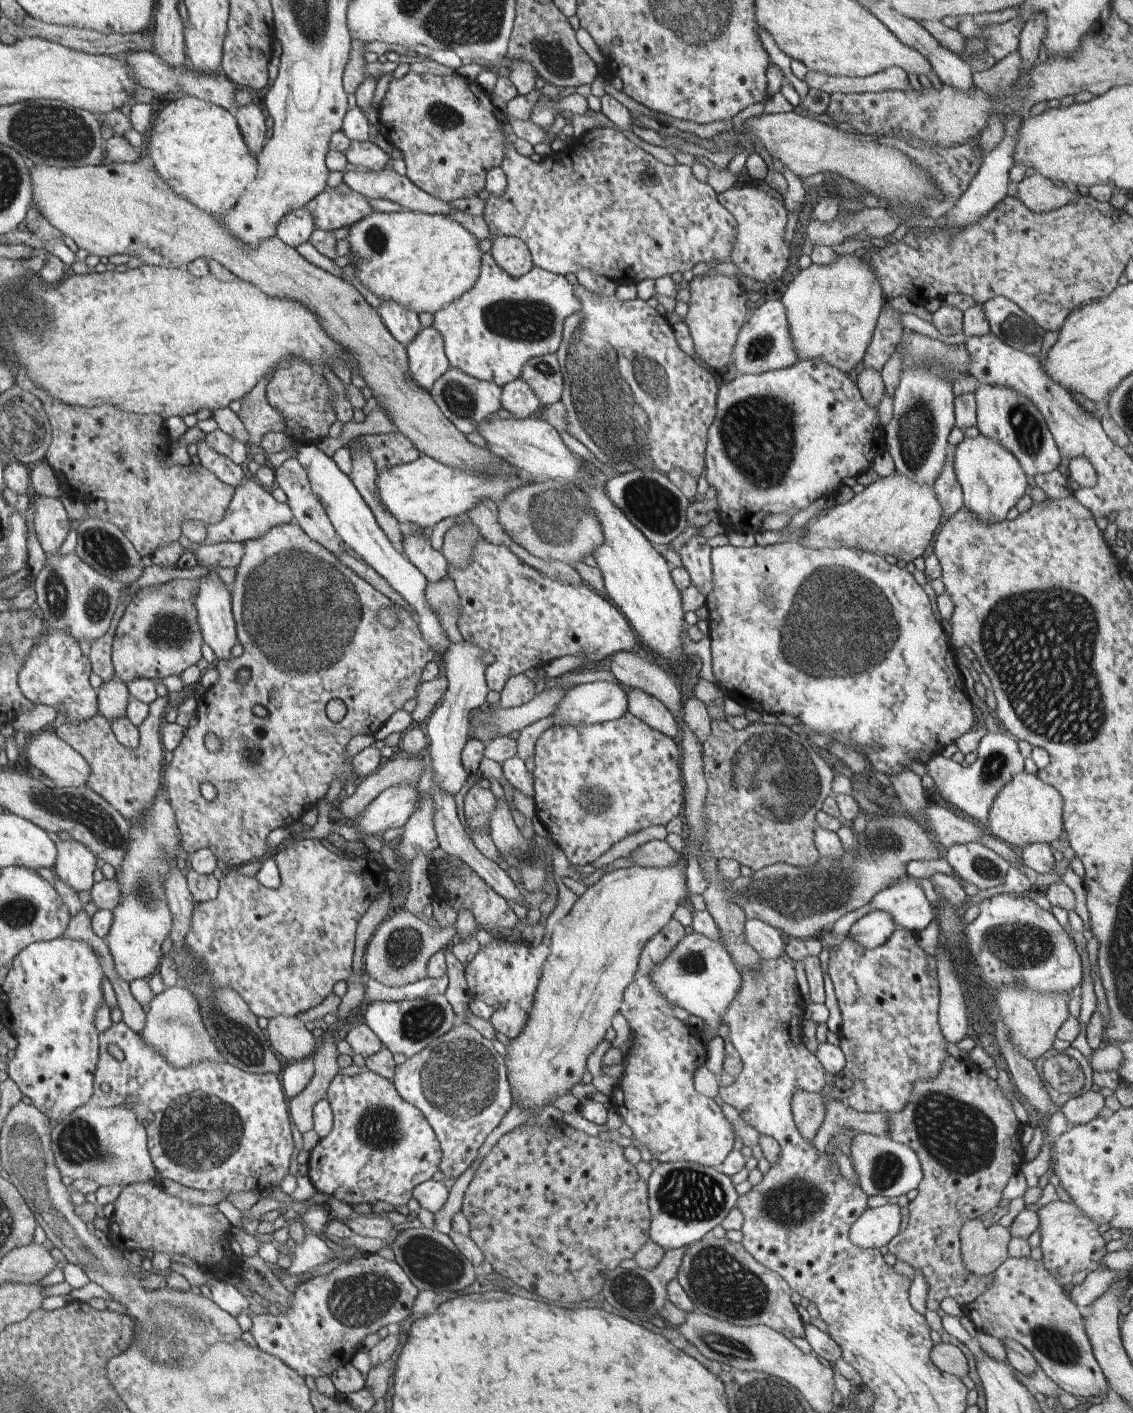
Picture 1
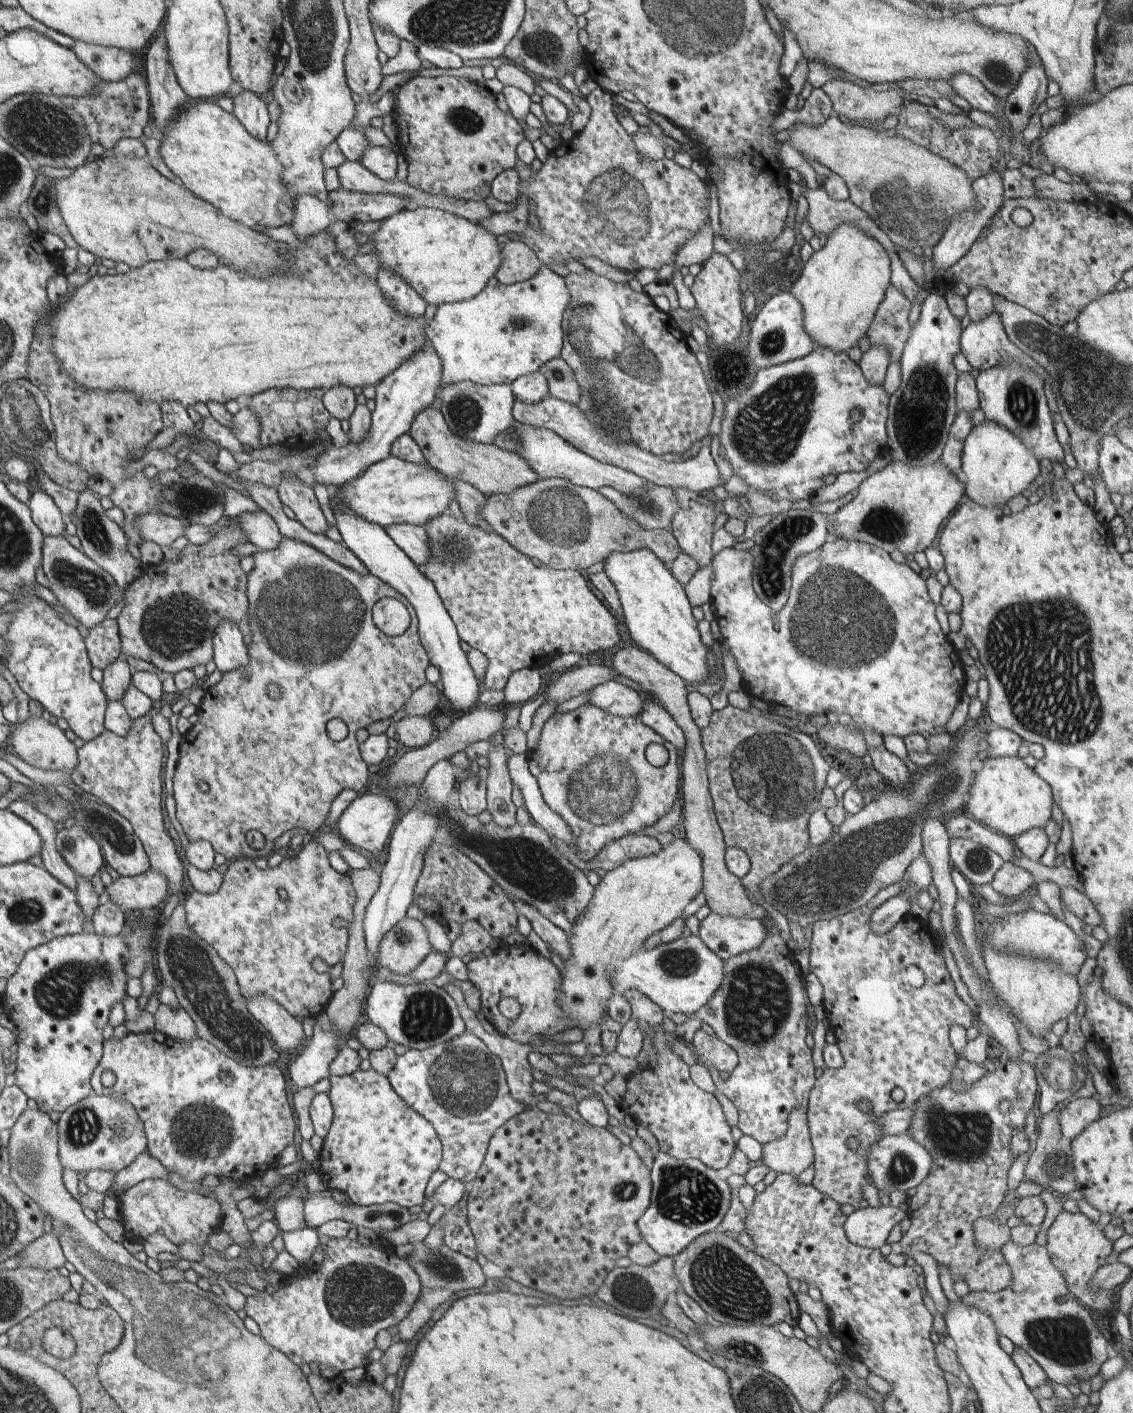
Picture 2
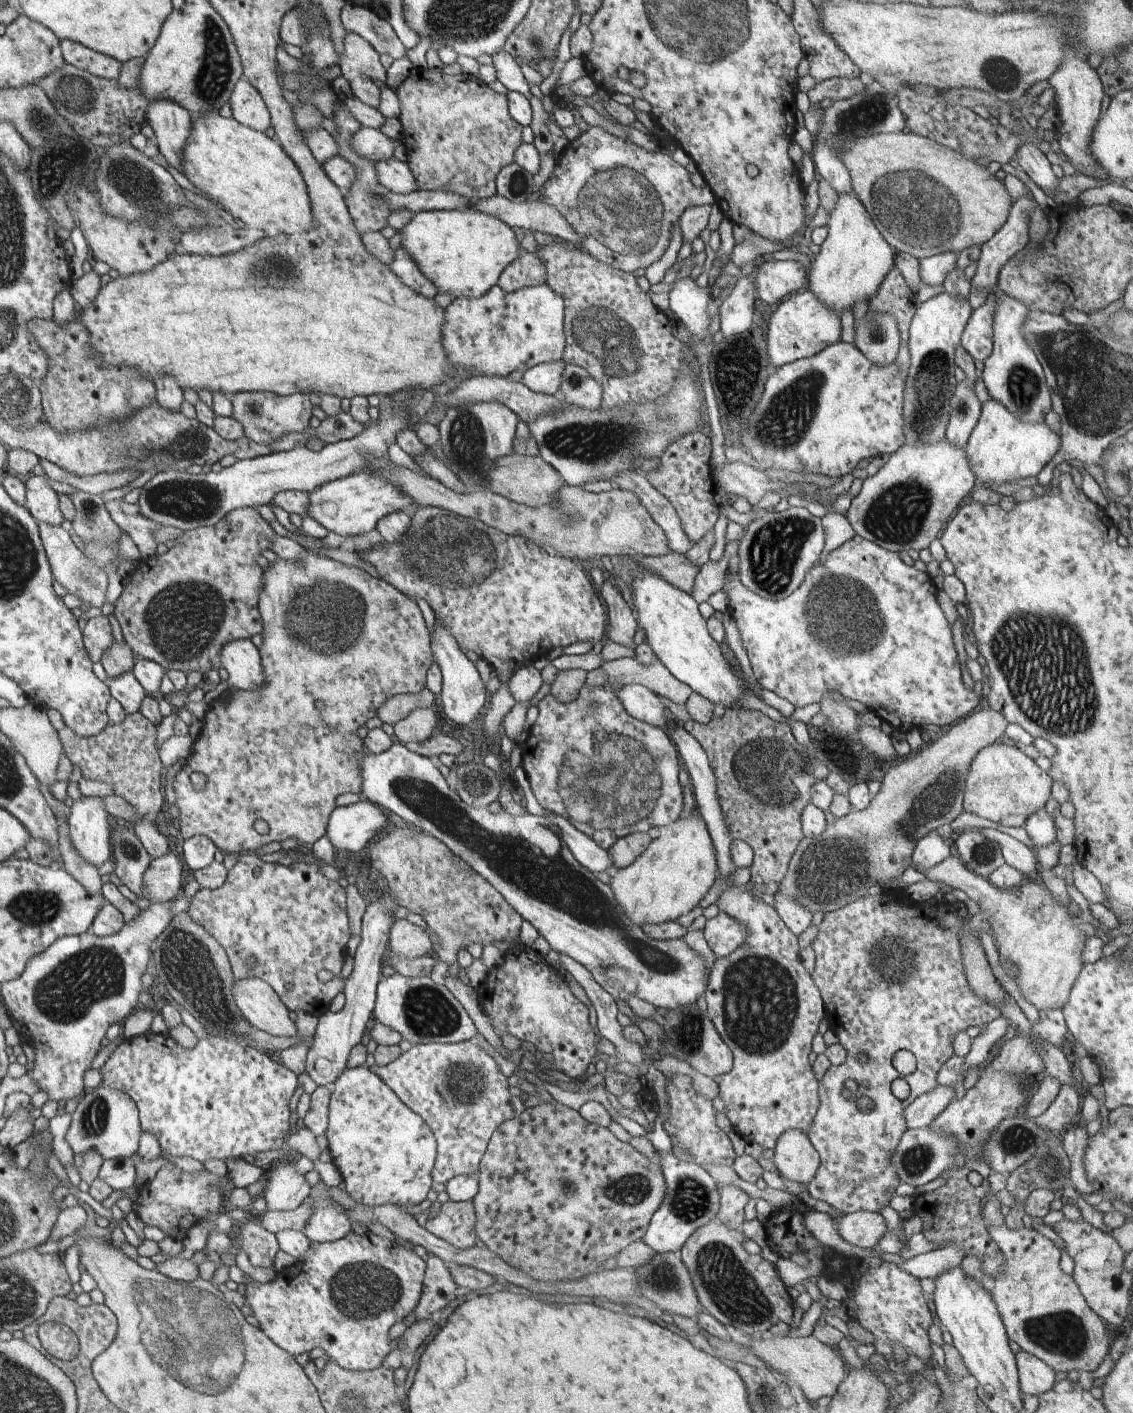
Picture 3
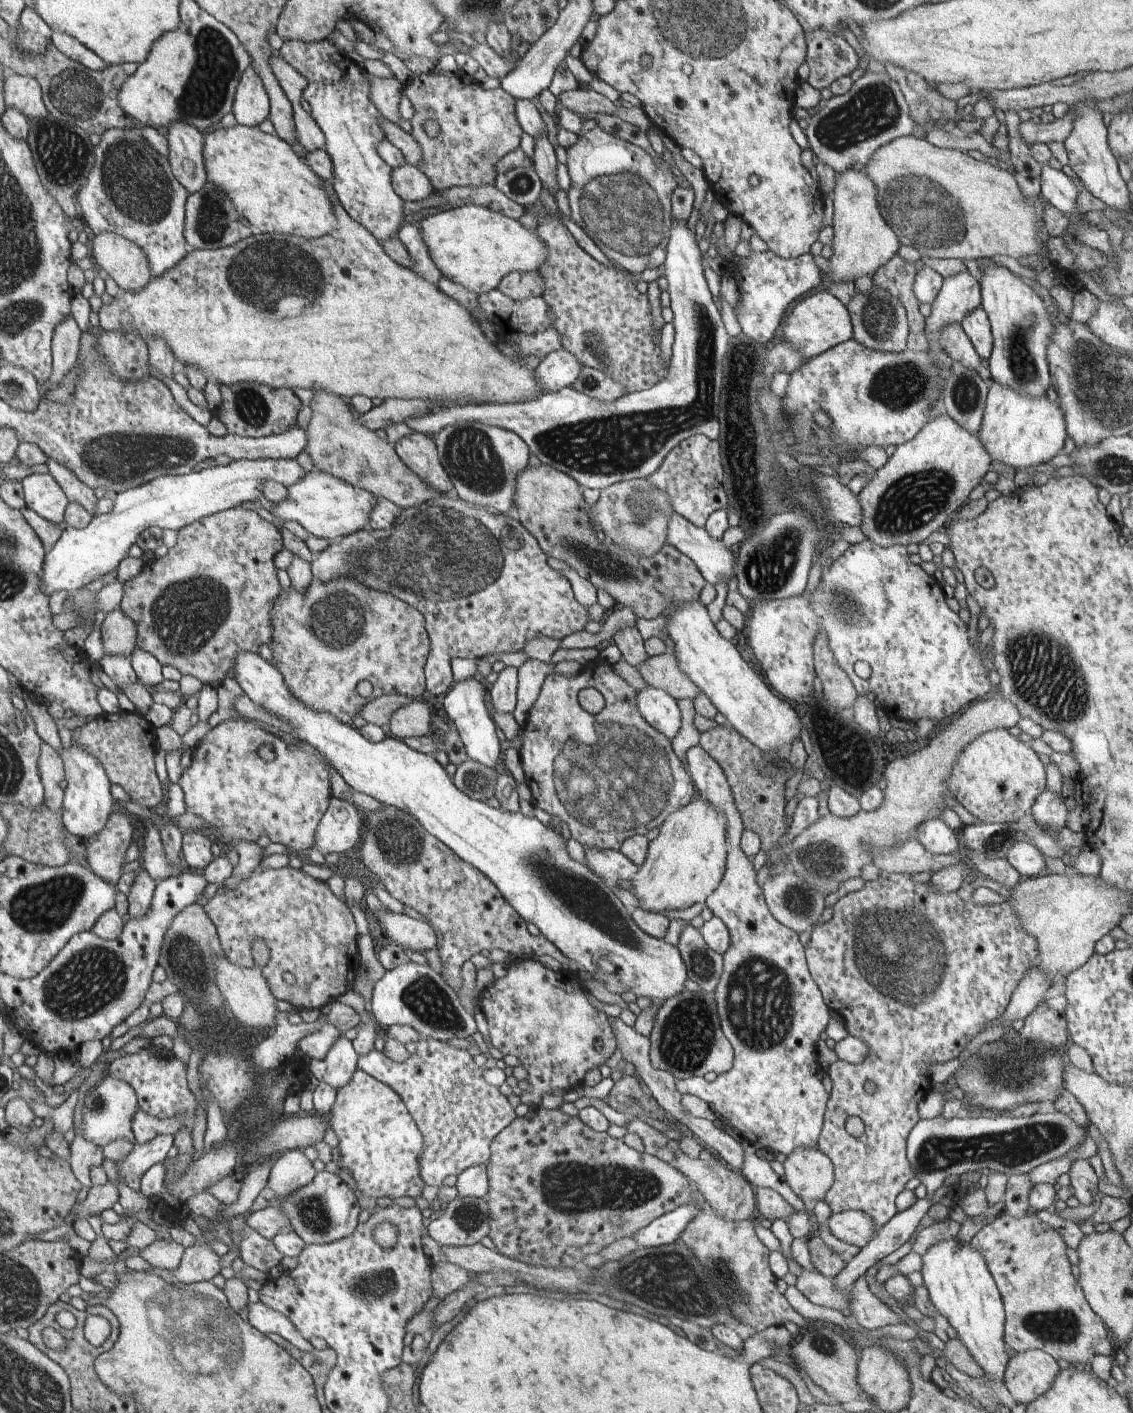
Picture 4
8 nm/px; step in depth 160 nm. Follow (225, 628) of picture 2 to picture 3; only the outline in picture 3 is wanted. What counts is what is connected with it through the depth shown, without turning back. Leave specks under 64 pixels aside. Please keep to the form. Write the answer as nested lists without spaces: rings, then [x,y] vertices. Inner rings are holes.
[[[235,640],[222,648],[220,660],[228,672],[222,689],[237,688],[250,690],[265,685],[265,668],[262,665],[262,648],[252,644],[251,640]]]

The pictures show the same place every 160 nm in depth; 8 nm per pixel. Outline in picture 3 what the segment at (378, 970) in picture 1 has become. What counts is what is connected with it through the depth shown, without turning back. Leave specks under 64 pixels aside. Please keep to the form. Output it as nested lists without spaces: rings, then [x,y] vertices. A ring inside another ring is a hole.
[[[395,920],[390,928],[388,948],[402,958],[419,958],[433,951],[432,940],[424,928],[408,920]]]

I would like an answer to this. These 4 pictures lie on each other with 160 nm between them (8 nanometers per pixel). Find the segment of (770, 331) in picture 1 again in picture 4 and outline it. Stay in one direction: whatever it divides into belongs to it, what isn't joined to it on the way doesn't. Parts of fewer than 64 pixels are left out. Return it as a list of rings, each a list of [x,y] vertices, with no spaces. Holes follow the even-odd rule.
[[[820,288],[819,292],[798,300],[790,314],[784,320],[782,328],[783,340],[793,347],[794,354],[802,354],[804,358],[814,358],[826,352],[838,344],[853,339],[853,325],[847,307],[833,296],[826,288]]]

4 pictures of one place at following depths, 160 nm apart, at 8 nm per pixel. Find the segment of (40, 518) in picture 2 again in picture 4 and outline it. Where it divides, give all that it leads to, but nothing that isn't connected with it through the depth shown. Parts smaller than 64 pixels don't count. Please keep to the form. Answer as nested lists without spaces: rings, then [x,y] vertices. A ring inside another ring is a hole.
[[[30,474],[21,484],[27,508],[56,525],[64,521],[68,500],[52,474]]]

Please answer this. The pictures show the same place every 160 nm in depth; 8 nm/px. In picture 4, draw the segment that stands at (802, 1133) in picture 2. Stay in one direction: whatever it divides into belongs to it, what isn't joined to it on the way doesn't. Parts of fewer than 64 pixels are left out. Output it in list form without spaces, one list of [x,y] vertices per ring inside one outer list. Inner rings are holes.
[[[798,1148],[796,1152],[788,1154],[784,1160],[784,1179],[794,1194],[802,1200],[805,1210],[812,1212],[816,1202],[824,1200],[826,1192],[834,1184],[834,1168],[832,1162],[817,1148]]]

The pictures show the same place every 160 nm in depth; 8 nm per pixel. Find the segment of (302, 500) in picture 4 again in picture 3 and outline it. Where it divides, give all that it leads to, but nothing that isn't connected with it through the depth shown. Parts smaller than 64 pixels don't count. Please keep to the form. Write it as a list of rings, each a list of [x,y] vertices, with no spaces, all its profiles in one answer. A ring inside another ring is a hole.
[[[368,469],[350,474],[341,480],[332,480],[322,484],[308,493],[308,516],[322,525],[328,532],[332,531],[344,538],[361,535],[377,529],[377,525],[392,512],[402,511],[402,508],[412,505],[405,493],[396,485],[390,484],[383,476],[378,476]]]

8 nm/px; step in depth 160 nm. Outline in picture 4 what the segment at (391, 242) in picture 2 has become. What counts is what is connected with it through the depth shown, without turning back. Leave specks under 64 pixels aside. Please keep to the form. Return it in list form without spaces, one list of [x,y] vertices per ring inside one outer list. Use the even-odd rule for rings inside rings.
[[[472,204],[455,207],[424,217],[420,224],[434,262],[439,265],[444,276],[477,295],[497,289],[501,281],[512,272],[539,271],[540,266],[546,264],[548,258],[546,242],[542,242],[536,232],[524,227],[518,219],[505,216],[504,213],[495,212],[490,208]]]

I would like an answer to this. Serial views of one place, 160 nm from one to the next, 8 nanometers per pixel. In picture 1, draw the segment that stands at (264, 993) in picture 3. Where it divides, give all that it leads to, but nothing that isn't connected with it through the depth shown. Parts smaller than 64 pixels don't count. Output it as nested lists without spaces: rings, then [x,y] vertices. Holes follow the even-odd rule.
[[[272,1016],[268,1020],[267,1032],[270,1045],[288,1064],[306,1059],[316,1048],[312,1032],[297,1017]]]

